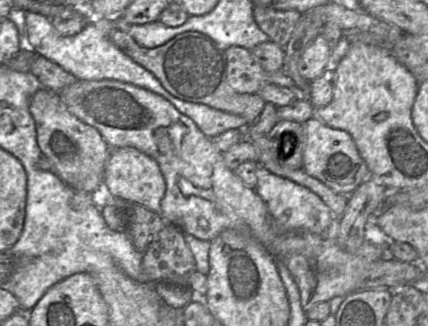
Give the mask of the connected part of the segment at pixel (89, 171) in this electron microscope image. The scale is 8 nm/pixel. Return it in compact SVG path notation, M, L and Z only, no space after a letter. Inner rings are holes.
M42 87L30 100L30 113L36 124L36 138L52 170L74 191L97 193L102 189L106 162L111 153L101 133L73 115L58 92Z

